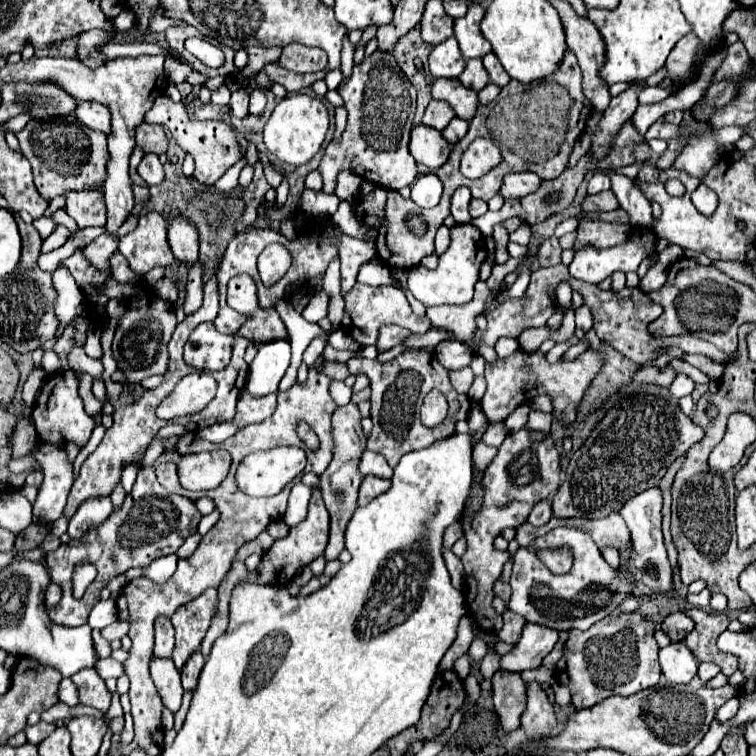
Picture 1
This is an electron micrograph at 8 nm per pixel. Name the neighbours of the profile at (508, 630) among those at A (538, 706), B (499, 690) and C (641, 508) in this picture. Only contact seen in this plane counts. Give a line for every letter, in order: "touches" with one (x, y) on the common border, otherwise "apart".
A: apart
B: apart
C: touches (517, 613)

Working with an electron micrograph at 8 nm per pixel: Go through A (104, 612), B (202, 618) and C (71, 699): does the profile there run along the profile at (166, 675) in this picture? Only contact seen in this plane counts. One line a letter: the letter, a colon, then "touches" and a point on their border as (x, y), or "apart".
A: apart
B: touches (174, 663)
C: apart

